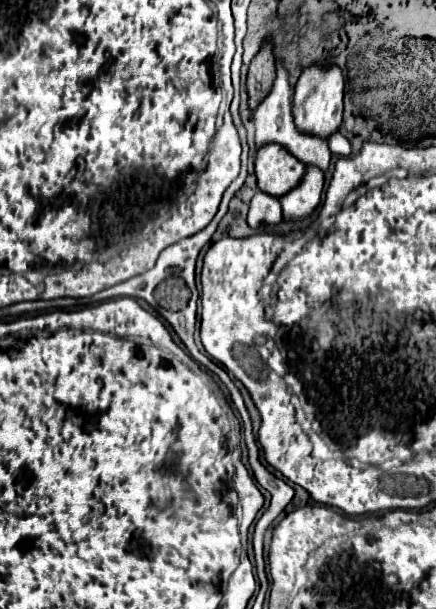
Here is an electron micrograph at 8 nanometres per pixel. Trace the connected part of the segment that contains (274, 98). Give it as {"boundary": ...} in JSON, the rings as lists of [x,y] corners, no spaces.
{"boundary":[[[276,64],[278,66],[278,76],[274,80],[274,86],[272,86],[272,92],[268,94],[268,98],[256,108],[254,112],[254,124],[256,124],[256,148],[262,148],[266,144],[280,144],[282,148],[286,148],[288,152],[292,152],[294,158],[298,158],[302,164],[308,164],[312,162],[312,166],[320,166],[322,172],[328,170],[330,166],[330,150],[328,150],[328,144],[318,138],[318,136],[308,136],[308,134],[300,134],[294,126],[294,118],[292,118],[292,90],[290,90],[290,84],[288,84],[288,72],[284,70],[284,66]]]}

